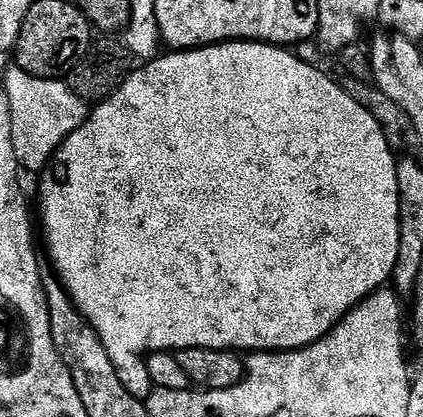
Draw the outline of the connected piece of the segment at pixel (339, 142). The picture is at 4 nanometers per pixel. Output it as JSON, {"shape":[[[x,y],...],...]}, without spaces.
{"shape":[[[233,40],[226,44],[214,44],[211,46],[201,46],[191,50],[176,50],[172,56],[157,55],[147,61],[144,68],[137,67],[131,76],[124,79],[124,85],[110,98],[100,101],[89,111],[87,120],[78,130],[71,132],[62,142],[62,146],[56,151],[47,168],[44,169],[40,180],[40,212],[44,215],[44,236],[48,239],[48,252],[52,255],[52,264],[56,267],[59,283],[64,285],[69,298],[74,302],[74,306],[84,315],[86,322],[98,334],[102,346],[110,354],[110,358],[116,367],[118,378],[122,386],[134,398],[147,401],[150,393],[154,391],[154,385],[145,366],[145,357],[151,353],[163,352],[175,354],[184,348],[209,348],[210,350],[241,350],[248,348],[252,352],[289,352],[295,348],[305,348],[314,342],[318,342],[332,331],[334,325],[344,319],[346,313],[351,308],[357,308],[363,300],[372,295],[377,288],[385,287],[392,279],[392,271],[396,269],[396,259],[398,258],[398,246],[400,245],[400,191],[398,190],[398,178],[396,177],[396,165],[398,163],[397,153],[388,144],[388,139],[384,133],[384,128],[378,126],[374,114],[366,110],[339,83],[335,84],[324,72],[319,72],[312,64],[307,64],[304,60],[299,60],[295,56],[295,51],[284,46],[275,44],[261,44],[259,42],[249,42],[246,40]]]}

